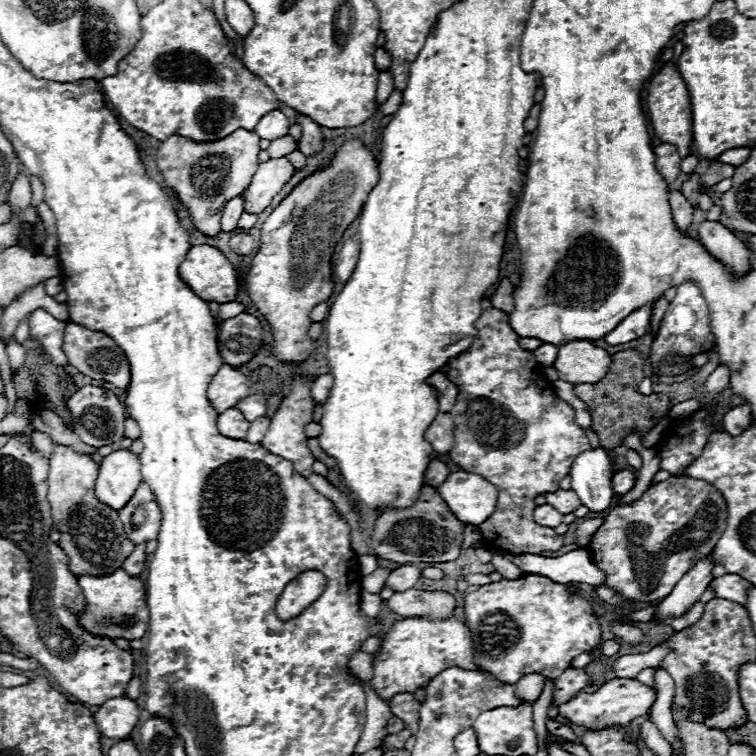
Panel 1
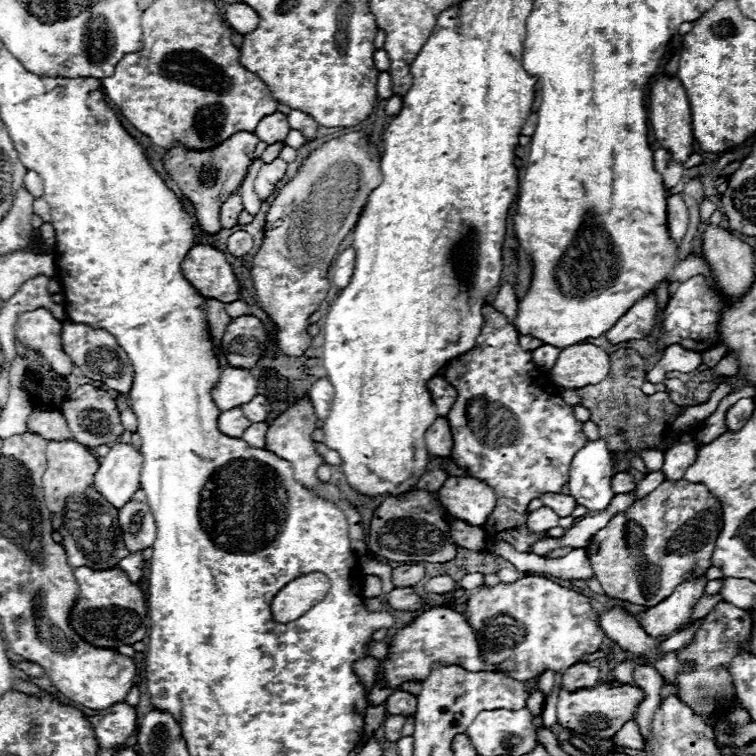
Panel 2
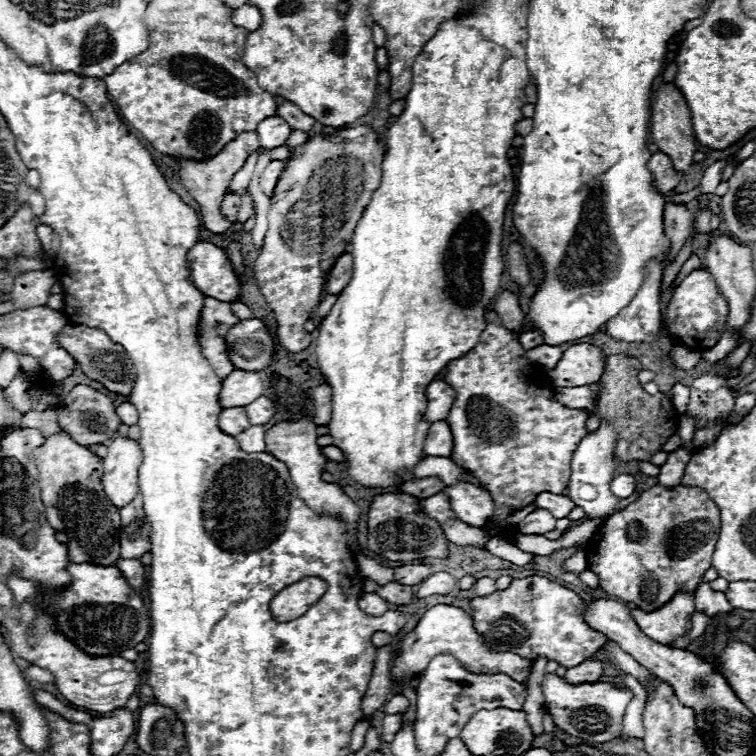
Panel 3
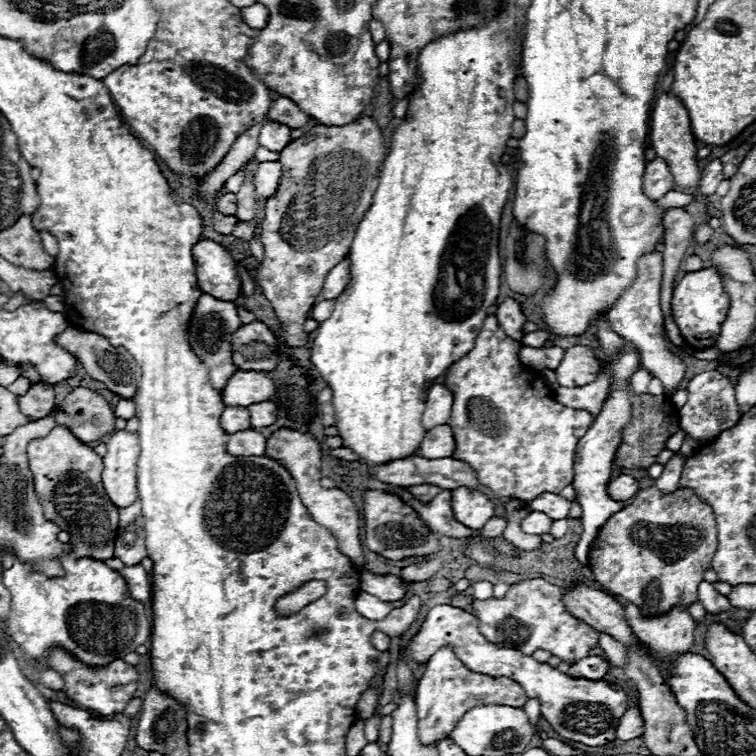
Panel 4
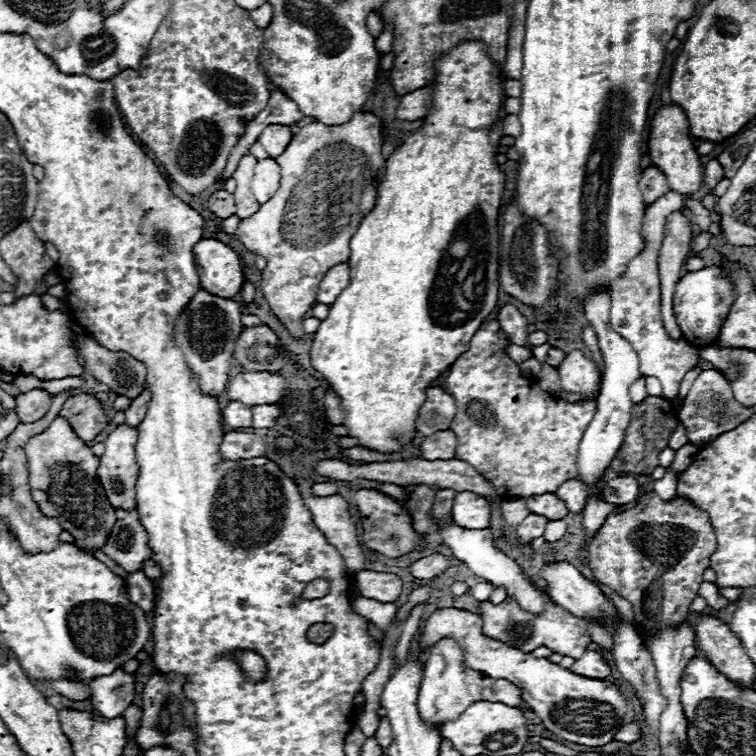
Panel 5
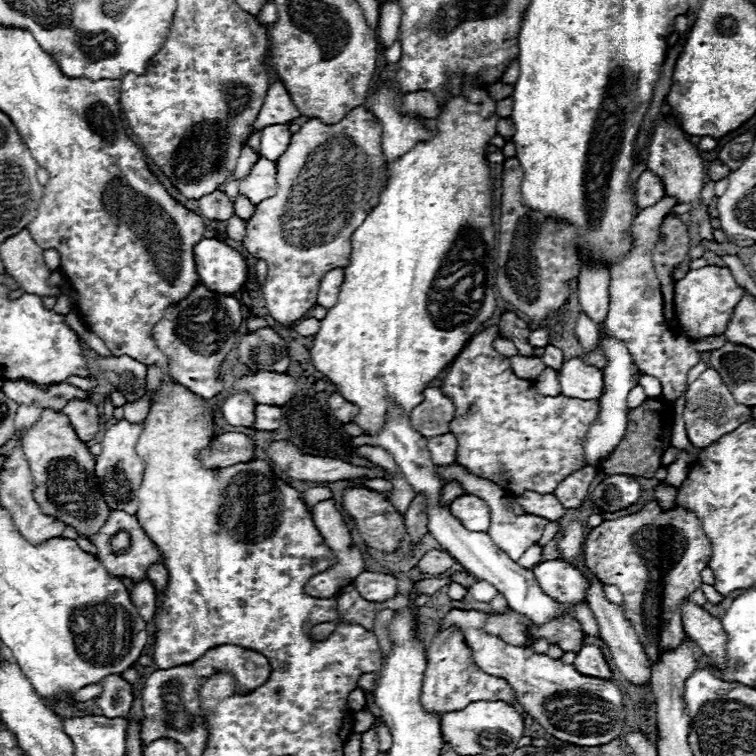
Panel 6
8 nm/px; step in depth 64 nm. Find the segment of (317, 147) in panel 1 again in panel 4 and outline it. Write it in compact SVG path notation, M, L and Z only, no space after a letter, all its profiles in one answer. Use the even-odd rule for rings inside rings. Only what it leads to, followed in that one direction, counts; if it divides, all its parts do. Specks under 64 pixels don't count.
M276 98L272 102L272 112L268 114L268 120L278 120L278 122L284 122L286 126L290 128L302 128L308 124L310 116L304 114L290 98Z

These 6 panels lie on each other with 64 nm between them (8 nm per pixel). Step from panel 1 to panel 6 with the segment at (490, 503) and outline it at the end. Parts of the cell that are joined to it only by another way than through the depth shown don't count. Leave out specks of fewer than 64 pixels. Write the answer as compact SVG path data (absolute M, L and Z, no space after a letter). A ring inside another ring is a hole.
M462 494L458 496L450 512L468 528L476 532L486 532L490 528L490 508L482 498L476 498L472 494Z

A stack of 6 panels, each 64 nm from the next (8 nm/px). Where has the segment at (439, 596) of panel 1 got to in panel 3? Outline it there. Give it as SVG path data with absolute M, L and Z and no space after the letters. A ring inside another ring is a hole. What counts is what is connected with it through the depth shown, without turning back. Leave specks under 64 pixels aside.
M390 582L386 586L380 586L378 596L382 596L384 600L388 600L390 604L410 604L414 600L414 594L410 590L410 586L398 584L398 582Z

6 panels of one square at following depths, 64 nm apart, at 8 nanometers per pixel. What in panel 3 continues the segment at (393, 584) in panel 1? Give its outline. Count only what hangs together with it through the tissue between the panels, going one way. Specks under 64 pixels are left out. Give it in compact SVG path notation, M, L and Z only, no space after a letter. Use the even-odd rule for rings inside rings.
M410 564L410 566L394 568L394 580L400 584L408 584L408 586L420 584L428 576L430 576L430 566L426 564Z

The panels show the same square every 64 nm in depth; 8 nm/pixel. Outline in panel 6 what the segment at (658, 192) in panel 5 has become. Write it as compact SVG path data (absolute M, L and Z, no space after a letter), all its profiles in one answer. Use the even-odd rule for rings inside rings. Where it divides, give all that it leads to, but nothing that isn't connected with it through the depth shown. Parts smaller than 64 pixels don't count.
M650 170L640 174L636 182L636 204L640 206L640 210L656 204L664 194L666 194L664 184L656 174L652 174Z

